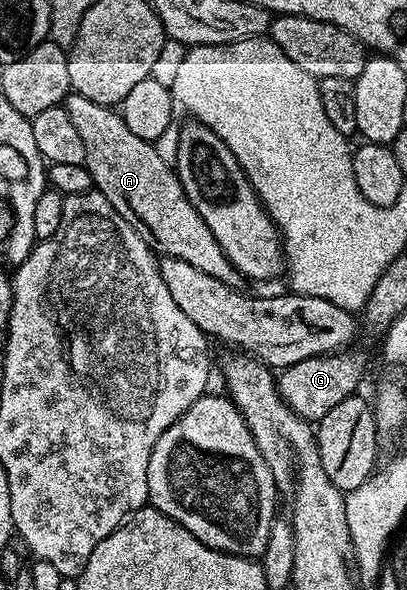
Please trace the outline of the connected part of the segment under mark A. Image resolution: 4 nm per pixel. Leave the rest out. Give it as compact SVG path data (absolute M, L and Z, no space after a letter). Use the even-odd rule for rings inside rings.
M77 94L66 97L64 107L68 118L76 126L84 142L86 169L94 180L94 188L112 202L112 206L135 228L155 253L180 258L204 274L212 274L224 286L241 289L244 278L220 250L216 234L208 230L208 222L200 218L196 206L186 196L178 181L177 171L166 165L155 145L144 138L136 138L124 122L121 111L105 104L97 104Z

